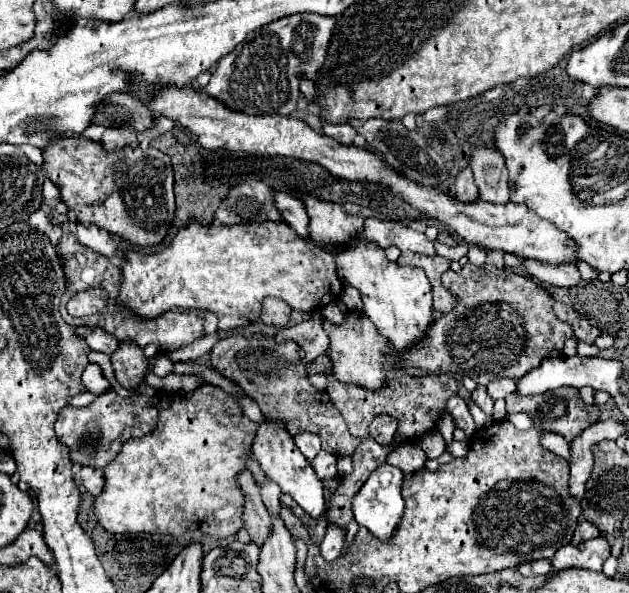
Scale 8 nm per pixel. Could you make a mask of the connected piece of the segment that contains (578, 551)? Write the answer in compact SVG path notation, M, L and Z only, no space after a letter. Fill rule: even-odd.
M590 539L580 545L564 545L560 547L554 557L552 565L556 569L568 569L568 567L578 567L578 569L592 569L592 571L602 571L602 563L610 557L610 545L606 539Z

